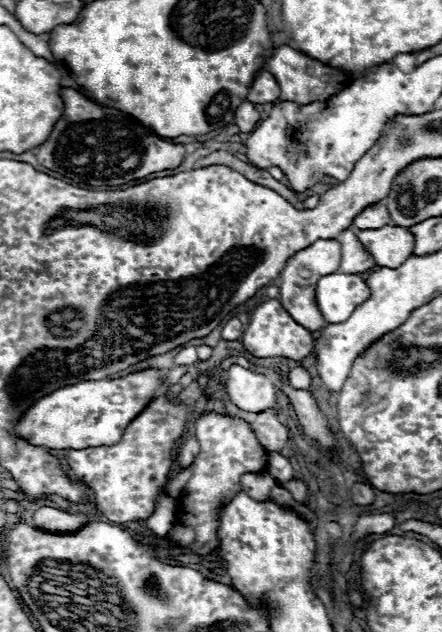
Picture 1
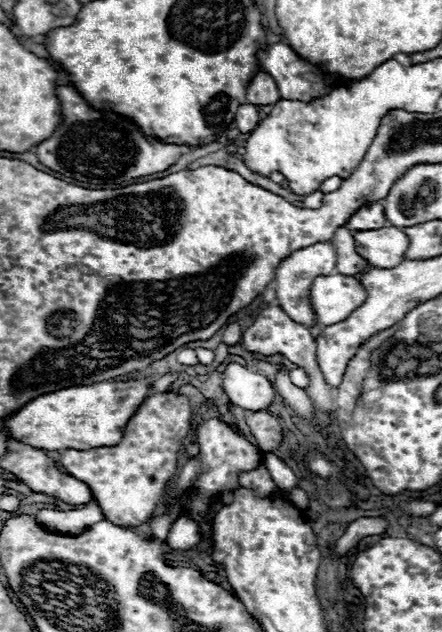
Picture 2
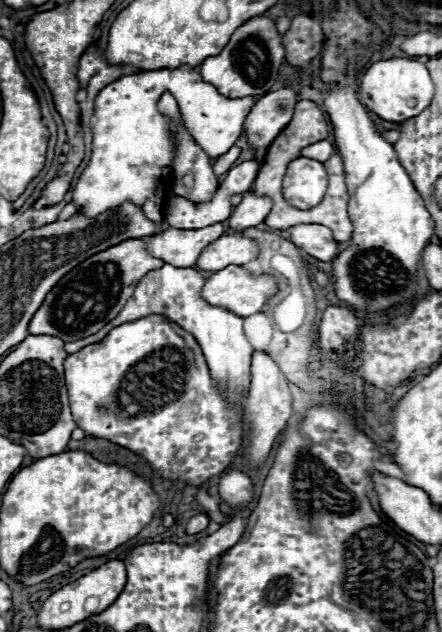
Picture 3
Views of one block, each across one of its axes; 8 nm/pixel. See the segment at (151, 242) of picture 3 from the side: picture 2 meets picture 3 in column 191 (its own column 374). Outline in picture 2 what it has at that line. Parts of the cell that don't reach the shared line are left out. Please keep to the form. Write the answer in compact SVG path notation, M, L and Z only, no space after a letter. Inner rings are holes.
M394 226L380 230L356 230L356 252L374 268L394 268L402 262L408 236Z

